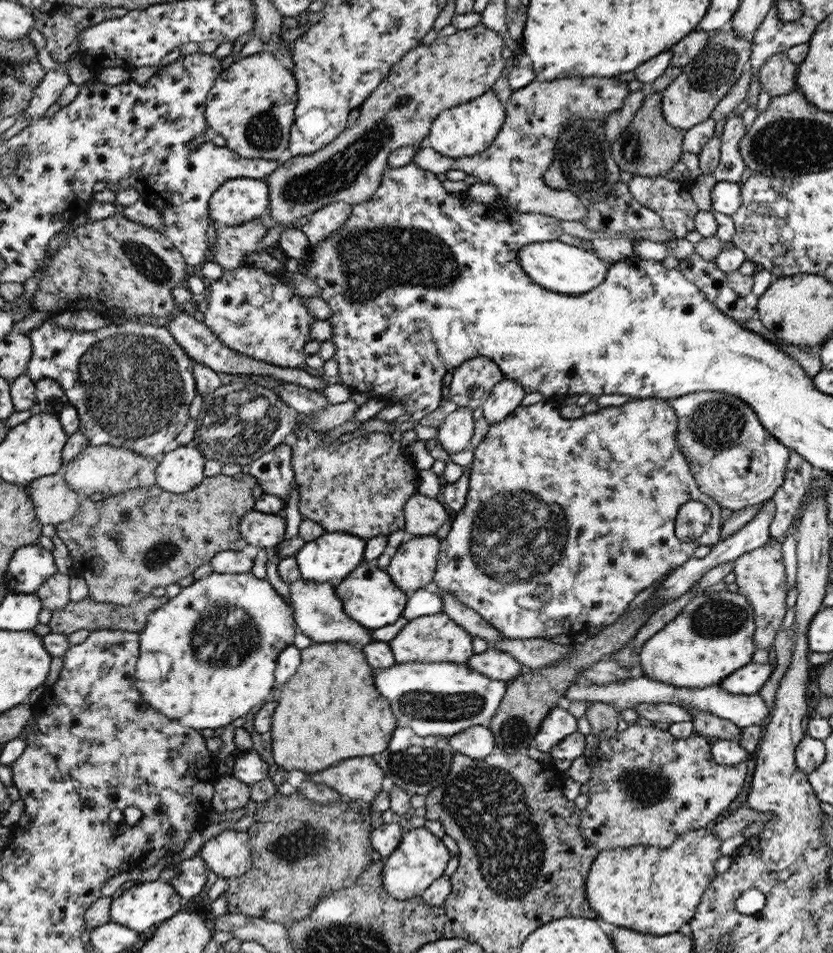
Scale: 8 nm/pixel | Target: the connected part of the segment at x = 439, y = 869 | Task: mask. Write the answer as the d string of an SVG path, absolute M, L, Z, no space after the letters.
M426 827L411 828L403 833L398 846L389 858L384 859L382 884L390 896L406 900L421 896L427 888L445 874L448 861L452 856L442 839L435 836Z

